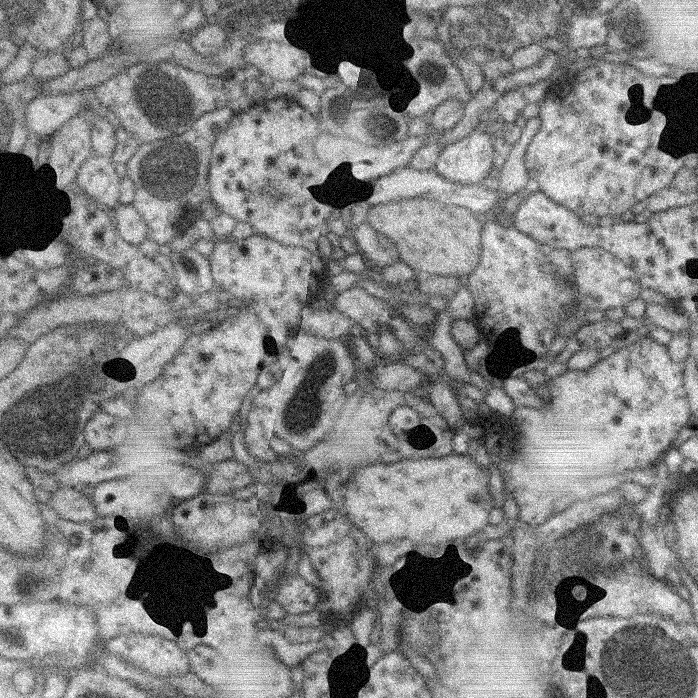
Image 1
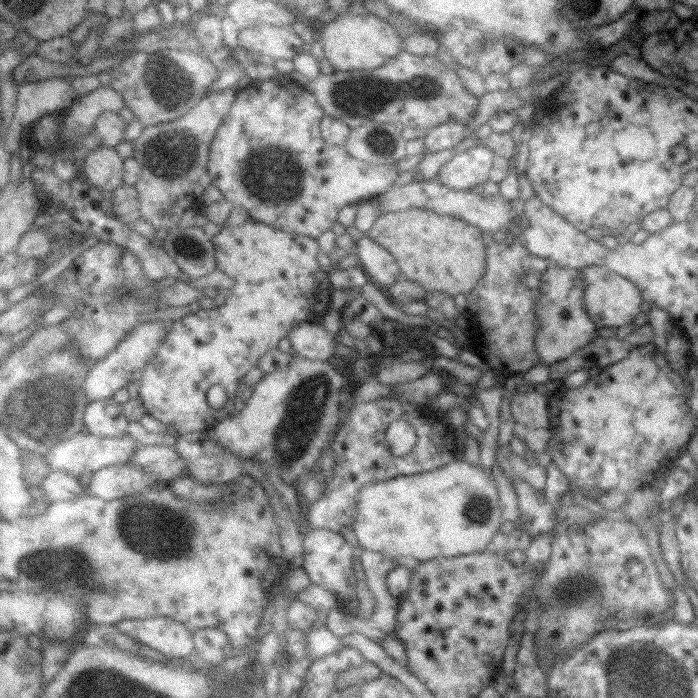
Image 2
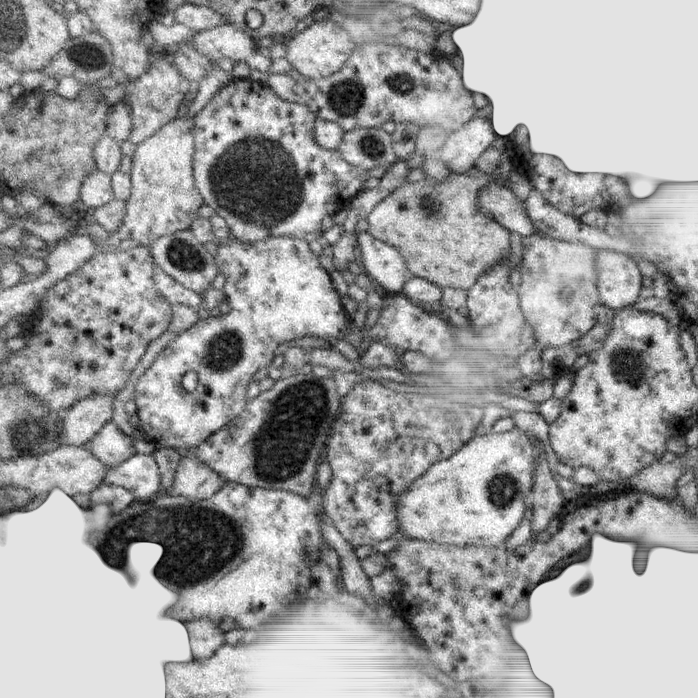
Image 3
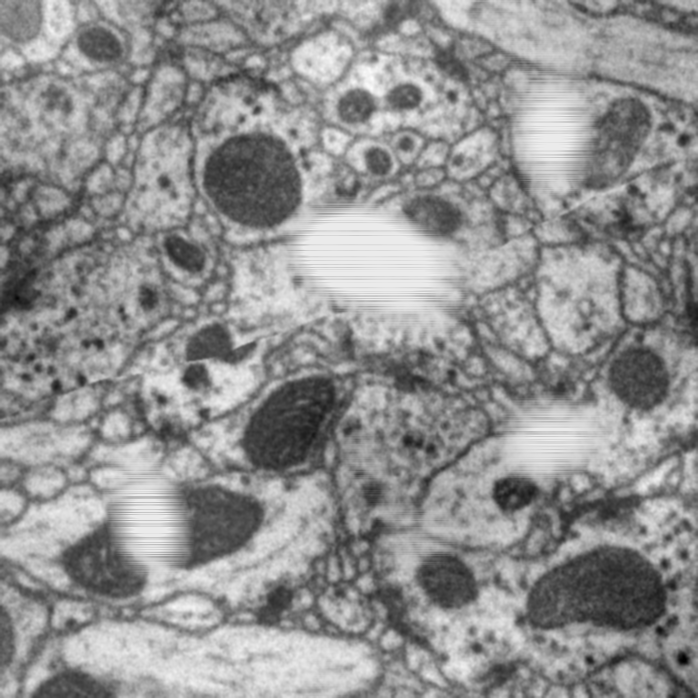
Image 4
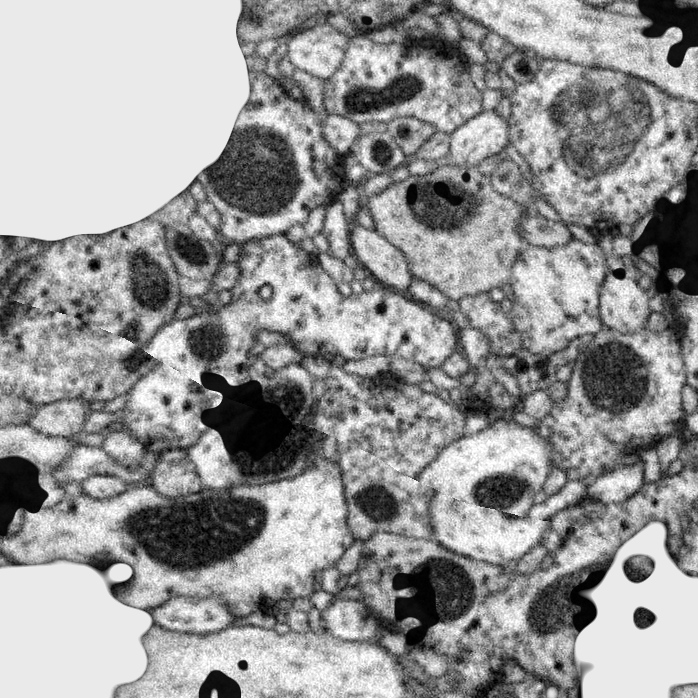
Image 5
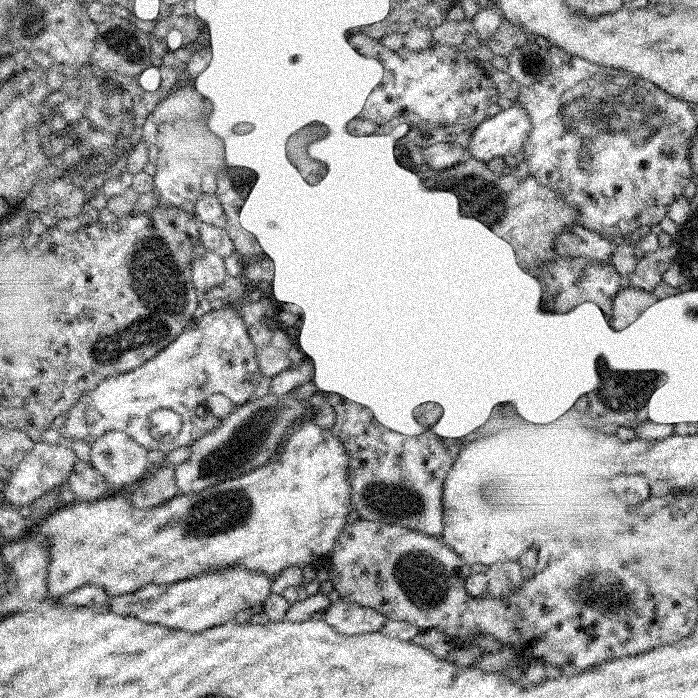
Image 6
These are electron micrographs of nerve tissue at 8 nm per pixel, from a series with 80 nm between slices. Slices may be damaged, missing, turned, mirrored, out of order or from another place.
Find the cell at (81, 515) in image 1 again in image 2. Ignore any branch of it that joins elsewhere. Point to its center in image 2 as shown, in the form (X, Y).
(60, 486)

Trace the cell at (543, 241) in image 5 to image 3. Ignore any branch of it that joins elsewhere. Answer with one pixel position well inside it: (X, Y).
(498, 200)

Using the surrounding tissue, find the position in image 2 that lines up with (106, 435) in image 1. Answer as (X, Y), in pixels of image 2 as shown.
(108, 419)

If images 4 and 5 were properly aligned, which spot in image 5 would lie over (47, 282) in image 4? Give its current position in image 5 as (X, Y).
(48, 273)

